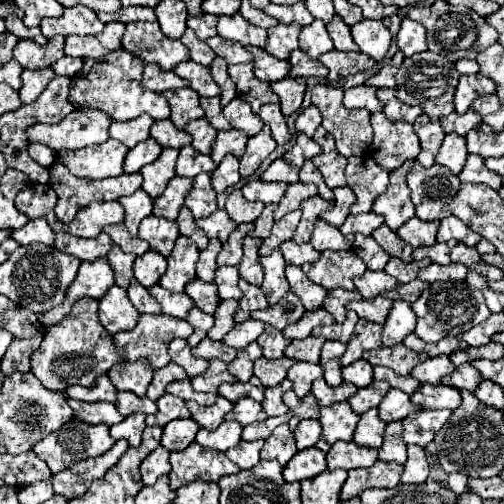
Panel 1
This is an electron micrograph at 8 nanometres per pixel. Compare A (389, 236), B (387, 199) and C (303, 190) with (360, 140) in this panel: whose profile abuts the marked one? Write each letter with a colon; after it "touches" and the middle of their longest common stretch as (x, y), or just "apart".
A: apart
B: apart
C: apart

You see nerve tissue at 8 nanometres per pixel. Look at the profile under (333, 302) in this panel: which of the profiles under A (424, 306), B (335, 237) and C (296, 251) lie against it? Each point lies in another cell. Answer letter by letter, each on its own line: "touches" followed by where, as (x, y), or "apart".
A: apart
B: apart
C: apart

